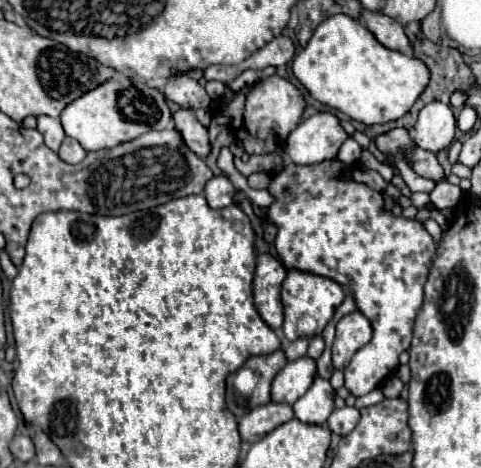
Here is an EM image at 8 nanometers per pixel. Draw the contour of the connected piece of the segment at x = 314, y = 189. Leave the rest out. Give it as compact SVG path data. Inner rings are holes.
M338 159L324 161L318 165L288 163L284 171L274 175L272 179L270 193L276 197L276 201L268 207L266 219L278 227L276 251L288 269L294 267L338 281L354 295L356 307L370 319L374 327L370 343L358 349L350 365L344 369L346 387L352 395L358 397L370 393L372 389L380 387L388 377L392 377L398 367L398 355L410 347L414 319L422 307L424 283L428 279L432 257L436 253L436 241L432 241L420 221L394 217L390 211L384 211L384 197L368 185L344 179L346 173L348 167L342 165Z

